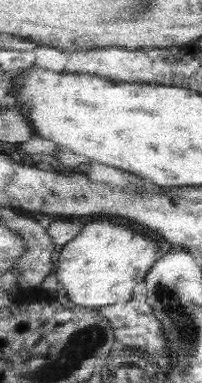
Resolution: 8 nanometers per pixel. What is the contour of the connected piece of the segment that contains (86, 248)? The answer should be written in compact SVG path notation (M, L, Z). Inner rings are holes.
M109 219L95 220L86 224L74 240L63 246L58 259L56 275L59 284L67 291L68 298L74 304L96 311L103 306L112 306L122 301L130 302L132 296L134 296L134 288L140 282L145 282L145 278L152 270L152 267L159 262L158 252L160 252L160 246L150 236L140 234L134 228L130 230L130 226L114 224Z

